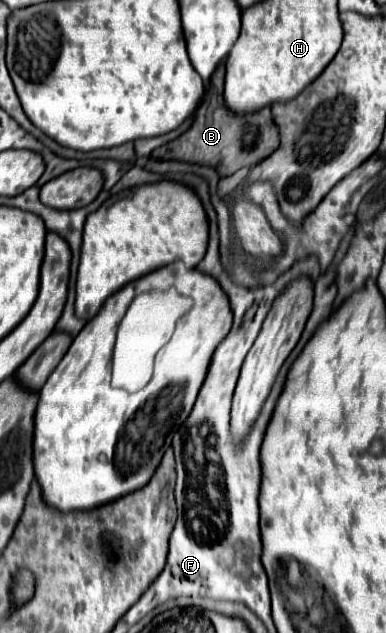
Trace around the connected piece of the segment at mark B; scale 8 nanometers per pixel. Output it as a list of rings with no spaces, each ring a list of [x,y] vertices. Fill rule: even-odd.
[[[221,63],[207,83],[205,97],[195,111],[195,119],[191,127],[171,143],[155,149],[151,153],[153,159],[181,159],[191,163],[205,163],[215,167],[219,175],[225,177],[241,167],[257,165],[267,155],[271,155],[275,147],[279,147],[279,133],[271,119],[271,107],[263,107],[263,111],[257,111],[253,115],[241,115],[241,117],[239,113],[233,113],[223,99],[223,73],[225,73],[225,65]]]

